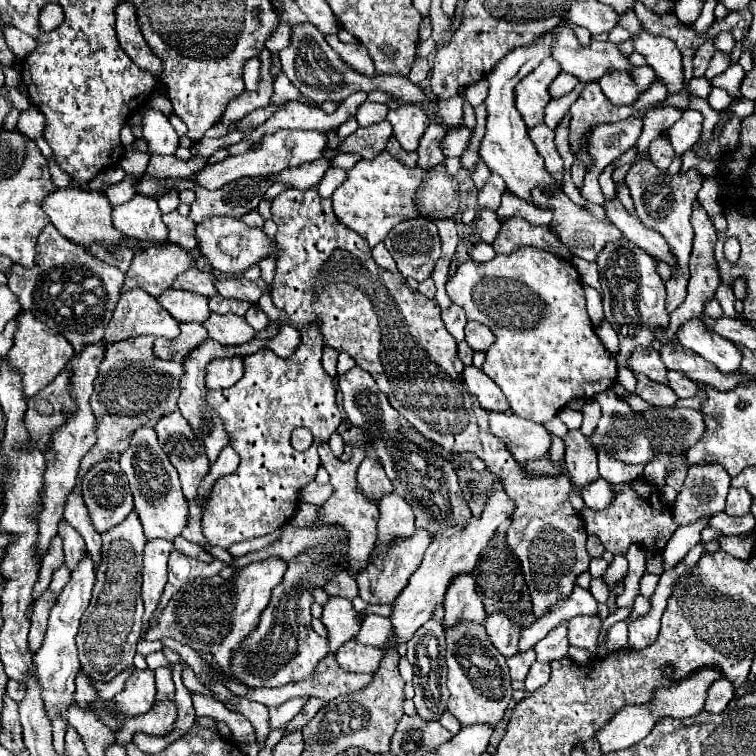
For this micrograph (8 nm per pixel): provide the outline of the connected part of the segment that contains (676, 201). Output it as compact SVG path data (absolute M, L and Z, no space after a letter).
M637 145L637 159L633 161L629 173L627 173L627 187L631 191L631 197L635 201L635 209L639 219L653 231L657 231L659 235L663 235L663 239L667 241L673 257L675 257L675 265L671 267L671 279L667 281L667 311L675 311L687 295L687 281L689 281L689 255L691 255L691 243L693 243L693 227L689 223L689 215L691 215L691 203L697 199L697 191L701 189L703 177L691 169L683 175L667 175L665 171L657 169L651 161L647 161L645 157L641 157L641 149Z

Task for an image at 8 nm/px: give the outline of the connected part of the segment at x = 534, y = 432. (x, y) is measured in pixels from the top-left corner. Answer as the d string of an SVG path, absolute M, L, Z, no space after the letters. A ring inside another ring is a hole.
M487 411L489 415L489 427L495 437L501 437L501 441L509 447L511 455L523 465L529 459L537 459L547 455L551 437L549 431L533 421L521 419L513 413L501 413L501 411Z

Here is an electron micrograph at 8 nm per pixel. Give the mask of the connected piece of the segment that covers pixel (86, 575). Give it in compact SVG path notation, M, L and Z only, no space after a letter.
M89 553L85 555L85 559L75 567L75 571L71 573L69 583L63 587L61 595L57 597L57 603L49 615L49 627L45 633L45 641L43 645L37 649L35 653L35 671L37 677L41 679L41 687L43 687L43 701L47 707L49 717L53 717L55 713L65 713L69 703L73 703L73 691L75 691L75 675L79 671L79 659L77 659L77 647L75 647L75 635L79 629L79 621L81 615L85 613L89 599L91 599L91 587L95 583L95 563L93 559L89 559Z

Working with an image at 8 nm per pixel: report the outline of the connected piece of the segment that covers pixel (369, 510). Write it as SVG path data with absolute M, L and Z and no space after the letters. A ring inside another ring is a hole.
M321 445L319 447L319 457L321 457L321 463L323 467L327 469L327 473L331 475L331 485L335 487L335 493L333 497L327 501L323 506L319 507L319 517L311 527L311 529L317 529L321 525L328 524L340 524L347 531L349 531L349 563L351 565L367 565L369 561L369 555L375 547L375 541L377 541L377 519L379 519L379 509L367 501L367 497L363 497L359 493L359 487L357 487L357 481L355 481L355 471L359 467L359 463L365 459L365 451L359 449L359 447L353 447L353 453L351 453L351 459L347 463L339 461L333 457L333 453L329 451L329 445Z

